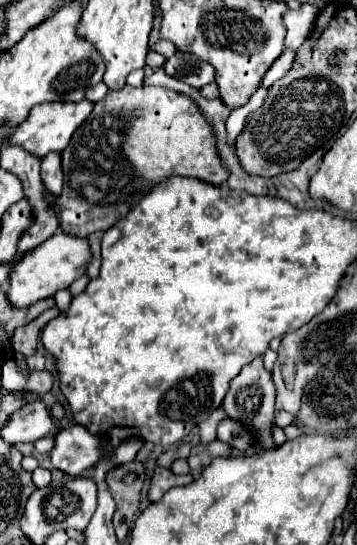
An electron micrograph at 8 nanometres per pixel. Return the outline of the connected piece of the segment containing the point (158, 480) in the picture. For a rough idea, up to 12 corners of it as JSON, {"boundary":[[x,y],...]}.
{"boundary":[[156,467],[148,491],[158,501],[168,489],[194,481],[192,473],[176,475]]}

